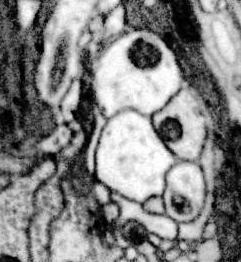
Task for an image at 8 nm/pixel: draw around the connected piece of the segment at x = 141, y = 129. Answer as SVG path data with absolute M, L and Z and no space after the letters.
M123 109L115 113L115 117L111 117L103 127L95 161L95 179L99 183L131 201L145 203L149 197L163 195L165 175L177 163L177 157L167 149L163 137L155 131L153 115L143 115L135 109Z

